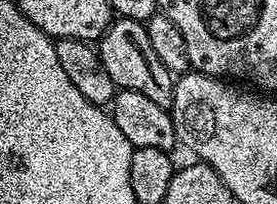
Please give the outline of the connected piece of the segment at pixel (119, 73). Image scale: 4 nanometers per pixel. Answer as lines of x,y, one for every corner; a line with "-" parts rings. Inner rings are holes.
125,17
113,20
110,28
98,42
98,54
102,66
117,89
142,91
142,95
150,95
154,103
165,107
171,106
174,74
158,60
154,46
150,43
148,26
145,22

